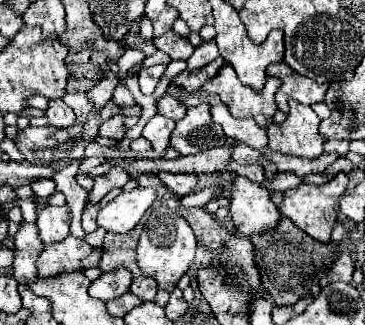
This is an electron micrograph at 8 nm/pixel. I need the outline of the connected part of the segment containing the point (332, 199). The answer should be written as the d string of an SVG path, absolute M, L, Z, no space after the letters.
M336 174L330 182L322 184L322 186L314 186L314 184L300 184L298 188L286 190L284 192L284 200L278 206L280 212L290 218L302 232L306 232L308 236L312 236L318 242L330 242L330 232L336 224L336 204L340 200L340 196L346 192L348 186L348 176L346 174Z

